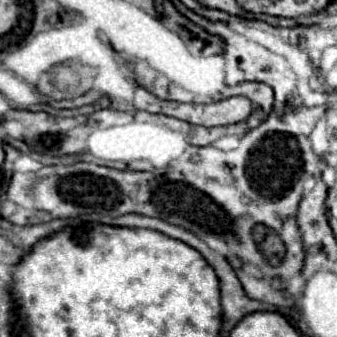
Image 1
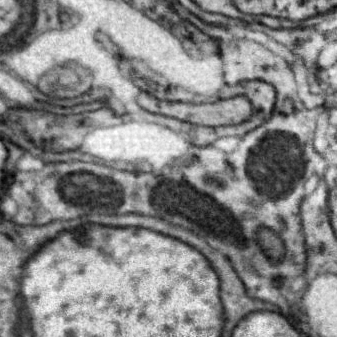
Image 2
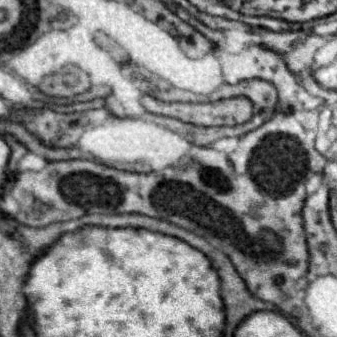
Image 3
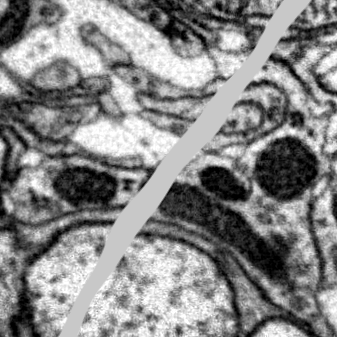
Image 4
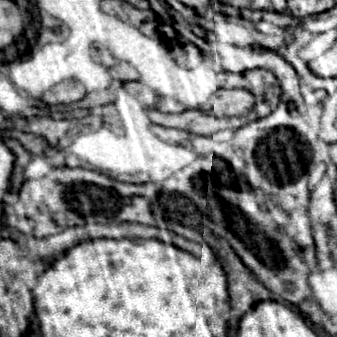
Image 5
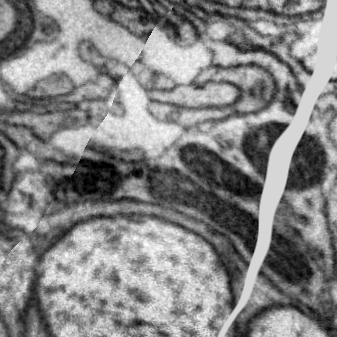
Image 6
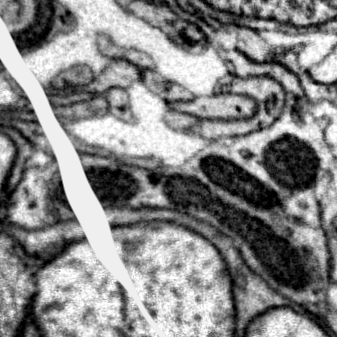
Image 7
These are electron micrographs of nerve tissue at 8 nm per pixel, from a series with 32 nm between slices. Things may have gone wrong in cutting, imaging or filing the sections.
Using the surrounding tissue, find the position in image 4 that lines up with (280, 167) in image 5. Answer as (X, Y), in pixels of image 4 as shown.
(285, 180)

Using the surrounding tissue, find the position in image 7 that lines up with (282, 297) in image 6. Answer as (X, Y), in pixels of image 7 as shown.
(275, 298)

